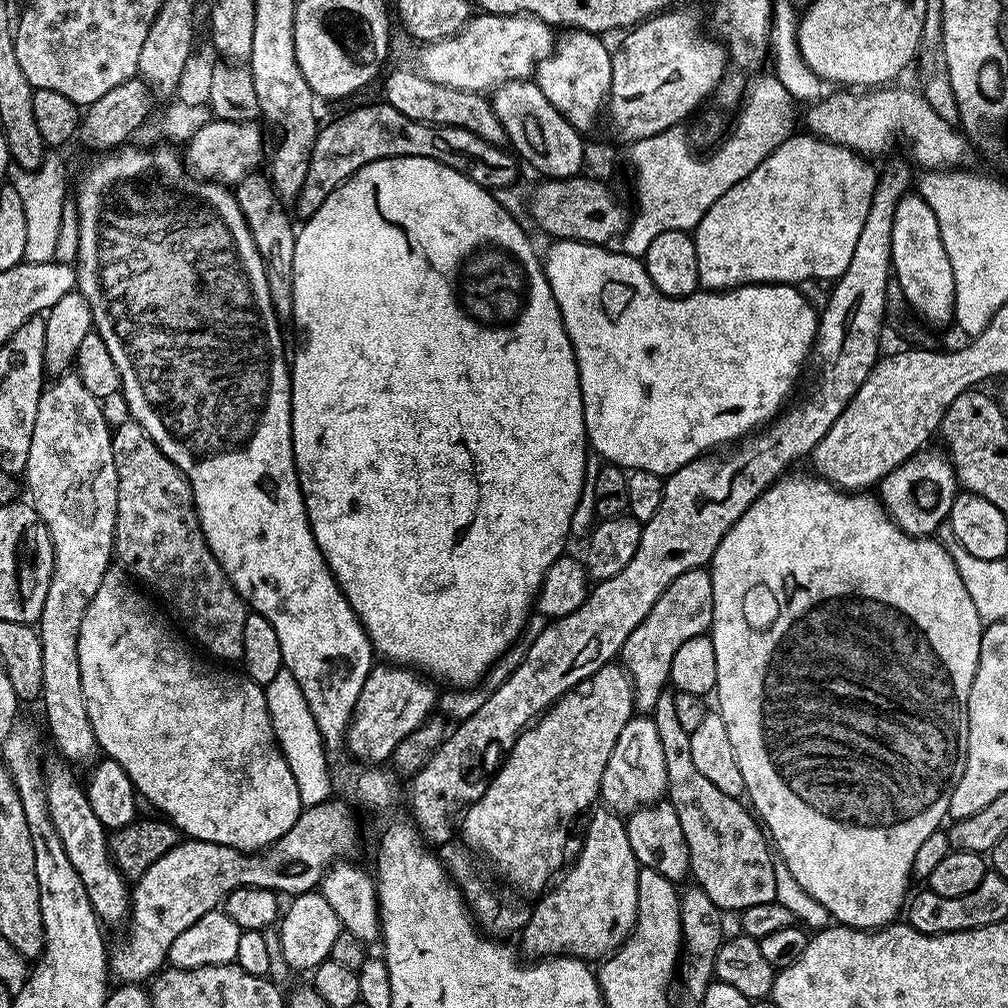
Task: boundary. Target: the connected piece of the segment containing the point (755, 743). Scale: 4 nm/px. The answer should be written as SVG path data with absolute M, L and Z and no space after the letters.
M785 474L773 482L754 501L750 510L746 510L746 514L742 514L742 518L738 518L738 522L734 522L734 526L730 526L730 530L726 530L722 542L718 542L718 550L714 550L710 561L712 574L712 627L710 635L714 642L714 655L718 661L718 678L714 689L717 704L715 707L719 711L722 722L726 722L726 734L730 734L730 746L734 746L734 758L738 758L738 770L742 770L742 782L747 799L752 799L753 805L751 804L751 807L754 809L755 815L762 821L775 851L784 859L786 866L789 867L794 878L798 880L798 884L806 890L806 893L810 894L811 898L817 899L826 908L831 919L837 925L865 930L887 928L899 917L896 916L899 912L901 915L902 909L905 907L906 897L909 895L908 880L910 881L912 876L914 854L918 851L918 846L922 845L926 838L929 838L945 823L950 806L950 794L954 794L954 786L958 786L958 778L962 778L962 770L966 766L968 699L970 698L970 686L974 682L974 674L978 670L985 625L980 619L978 610L974 610L974 601L970 599L970 594L966 594L966 586L962 586L962 574L958 574L958 568L954 566L948 551L940 545L939 539L907 536L888 517L888 512L879 499L867 491L846 492L834 487L830 481L815 474L792 475Z

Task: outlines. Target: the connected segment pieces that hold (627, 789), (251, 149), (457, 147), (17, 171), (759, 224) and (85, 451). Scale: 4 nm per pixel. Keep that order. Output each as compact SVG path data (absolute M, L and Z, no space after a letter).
M633 715L622 734L618 734L614 750L610 750L610 762L606 762L606 770L602 770L599 799L605 800L608 803L605 805L617 814L631 814L637 808L657 803L667 790L666 757L662 754L658 726L647 715Z
M212 118L186 142L187 165L194 168L195 175L224 184L237 184L241 178L249 175L264 156L264 138L257 121L230 122Z
M387 102L379 103L364 104L317 131L306 180L294 201L297 217L313 216L339 184L345 184L355 172L362 170L362 166L386 158L430 158L458 170L466 178L478 182L478 186L489 190L508 188L515 182L518 160L507 147L486 142L478 138L478 134L470 134L470 130L458 126L414 122L414 118L398 114L398 110Z
M45 155L42 166L33 172L25 168L13 167L10 172L10 187L18 190L22 198L22 211L26 214L26 250L24 260L27 263L50 262L55 260L58 250L58 234L66 230L64 224L64 199L69 199L68 168L59 160L59 155Z
M793 134L761 162L755 170L750 170L738 186L730 186L710 210L698 222L694 230L696 242L696 253L698 254L698 278L700 288L704 290L727 290L729 288L741 288L744 284L790 284L793 286L803 285L803 280L828 280L835 282L840 279L840 275L850 266L850 258L854 258L854 246L858 246L858 234L862 234L862 226L866 226L866 214L870 214L870 202L876 189L877 169L871 168L867 159L861 158L857 153L851 152L848 148L843 148L837 144L832 144L829 140L822 140L818 136L811 134Z
M60 374L53 380L56 381L45 387L38 402L38 418L22 480L26 492L32 495L32 507L50 530L54 546L50 590L46 590L46 602L38 621L42 642L40 700L48 732L60 751L57 753L69 764L79 766L91 765L101 755L94 726L90 726L86 714L86 694L82 694L78 634L82 618L86 618L86 608L114 564L118 470L114 466L113 429L110 424L108 428L104 417L105 405L86 390L78 375Z

